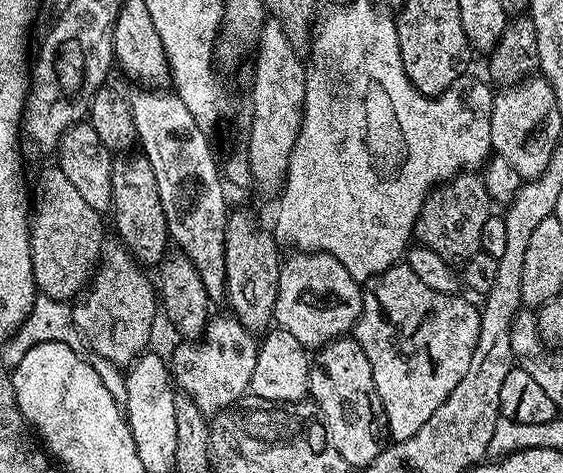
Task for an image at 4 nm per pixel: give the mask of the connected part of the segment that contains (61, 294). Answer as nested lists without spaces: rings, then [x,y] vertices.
[[[59,166],[48,168],[40,176],[40,185],[34,188],[34,207],[30,212],[32,233],[32,276],[43,295],[55,300],[71,301],[85,291],[105,251],[104,224],[96,212],[78,194],[70,178]]]

